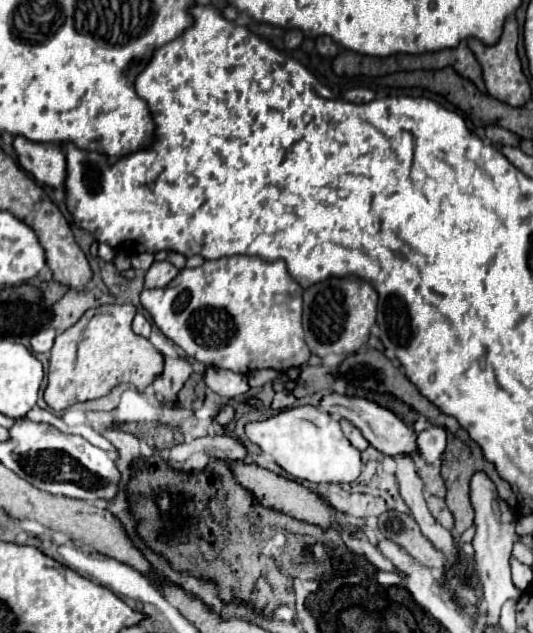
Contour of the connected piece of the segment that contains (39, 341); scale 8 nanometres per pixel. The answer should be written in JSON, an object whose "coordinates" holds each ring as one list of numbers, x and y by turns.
{"coordinates":[[43,329,37,335,31,337,31,349,35,353,49,353,49,349,53,347,53,339,55,339,55,331,53,329]]}

